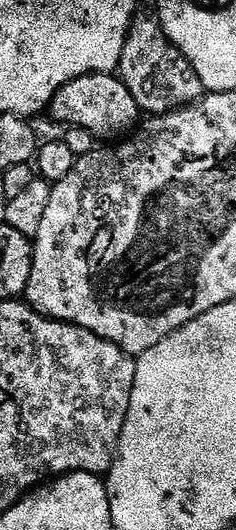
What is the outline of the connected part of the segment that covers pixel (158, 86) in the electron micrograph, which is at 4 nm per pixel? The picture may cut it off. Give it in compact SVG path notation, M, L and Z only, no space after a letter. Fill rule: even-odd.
M133 19L118 69L118 75L124 81L126 90L134 94L134 102L138 102L141 113L152 116L177 112L179 108L195 104L206 92L202 86L202 78L196 73L188 57L182 55L178 46L170 42L159 19L140 19Z

